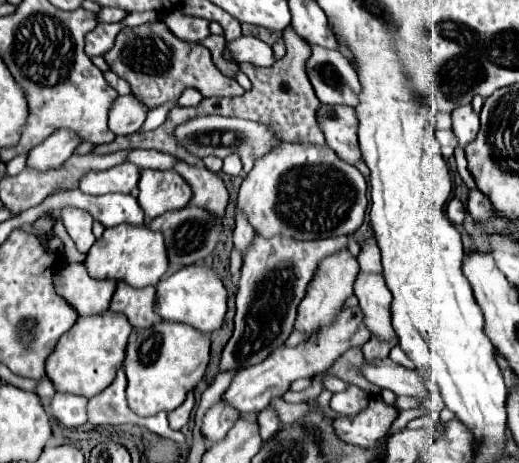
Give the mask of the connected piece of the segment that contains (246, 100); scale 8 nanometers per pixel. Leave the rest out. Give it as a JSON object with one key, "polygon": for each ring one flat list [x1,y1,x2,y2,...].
{"polygon":[[289,25,287,29,283,29,283,43,285,43,285,57,281,57,275,65,271,67,255,67,251,63,239,64,240,70,244,72,251,83,253,89,247,91,241,97,209,97,203,99,197,107,173,107,167,115,167,121,151,131,151,133,133,133,133,135,125,135,125,137,115,137,115,141,111,141,109,145,97,145,93,153,113,153,113,151,121,151,121,149,157,149,157,151,165,151,171,155,177,155,179,159,185,159,189,165,197,163,197,157,191,155,187,149,179,147,179,143,173,139,171,131,175,129,175,125,195,117,195,115,225,115,225,117,241,117,241,119,249,119,249,121,259,121,263,125,267,125,271,129,271,133,281,139,281,141,289,141,289,143,317,143,317,145,325,145,325,137,319,129,317,123,317,107,319,107,319,99,307,79,307,71,305,71,305,59,311,55,311,45,305,39,299,39,299,35,295,35,295,29]]}

